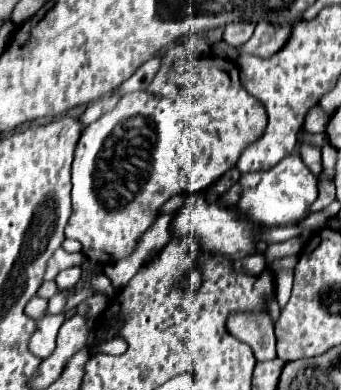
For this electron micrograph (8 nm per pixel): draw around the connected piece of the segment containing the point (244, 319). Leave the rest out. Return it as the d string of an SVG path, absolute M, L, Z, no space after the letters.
M233 313L227 319L227 331L249 343L258 362L265 362L277 357L274 323L269 313Z

